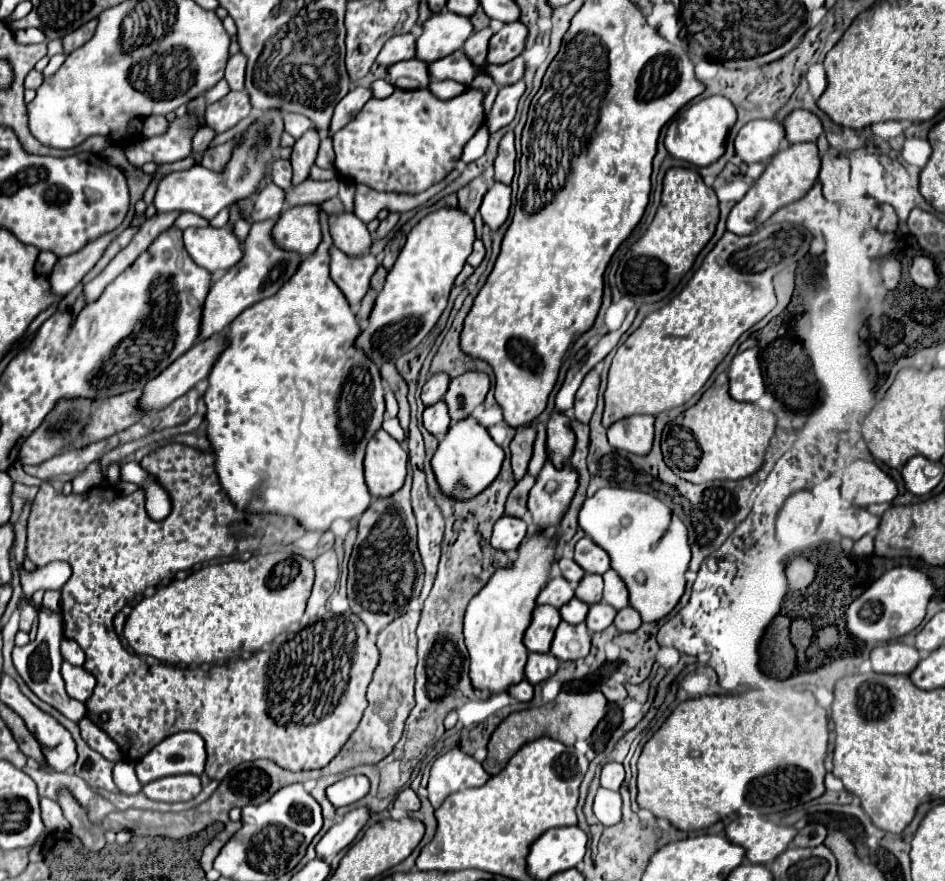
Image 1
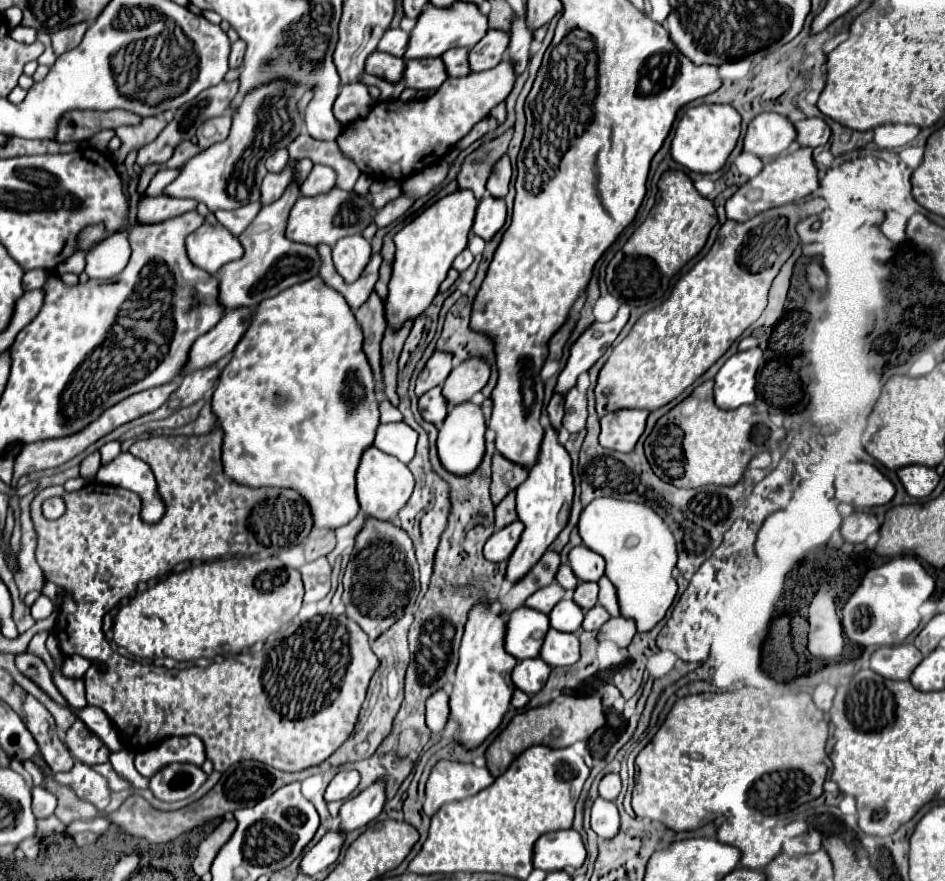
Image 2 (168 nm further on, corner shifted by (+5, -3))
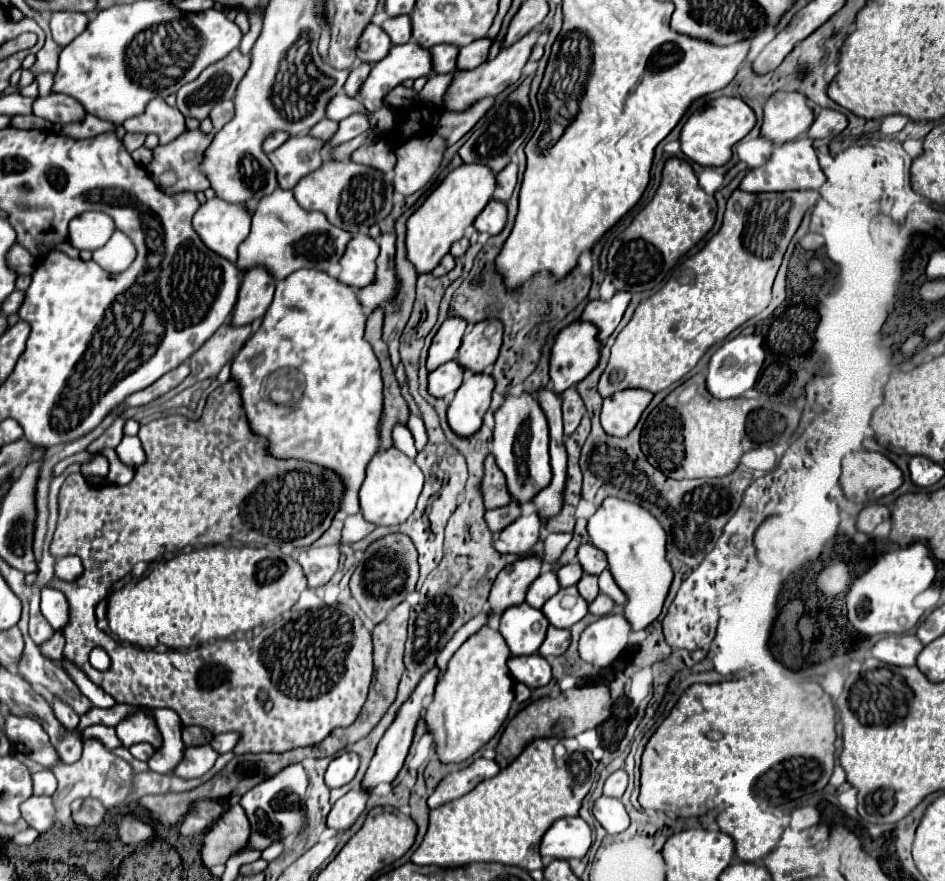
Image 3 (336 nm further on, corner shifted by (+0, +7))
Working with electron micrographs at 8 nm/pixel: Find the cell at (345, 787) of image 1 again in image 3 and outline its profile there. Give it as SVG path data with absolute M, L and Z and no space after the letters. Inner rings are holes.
M345 751L345 753L337 755L337 757L329 763L327 773L325 773L325 783L327 783L327 787L335 789L335 787L347 785L347 783L355 777L357 769L359 769L359 757L357 757L357 753Z

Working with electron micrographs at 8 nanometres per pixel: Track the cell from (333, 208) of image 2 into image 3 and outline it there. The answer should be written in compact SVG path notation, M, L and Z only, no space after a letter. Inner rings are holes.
M325 159L323 165L303 177L293 189L297 203L307 211L321 211L327 219L353 235L367 233L371 225L381 223L393 209L393 185L385 183L385 173L353 161Z

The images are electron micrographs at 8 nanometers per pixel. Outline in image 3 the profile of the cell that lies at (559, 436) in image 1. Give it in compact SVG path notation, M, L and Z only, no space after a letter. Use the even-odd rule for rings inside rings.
M579 319L569 323L555 335L555 343L551 347L551 359L549 359L549 375L551 375L555 393L563 393L565 389L577 385L597 367L601 359L601 341L597 339L597 335L599 335L599 329L593 323L579 321Z

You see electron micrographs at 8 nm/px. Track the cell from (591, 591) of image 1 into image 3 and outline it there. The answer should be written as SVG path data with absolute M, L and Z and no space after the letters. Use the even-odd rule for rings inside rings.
M583 575L581 577L581 581L577 583L577 589L579 589L579 595L587 601L587 603L591 603L597 595L599 595L599 585L597 585L597 577L595 575Z

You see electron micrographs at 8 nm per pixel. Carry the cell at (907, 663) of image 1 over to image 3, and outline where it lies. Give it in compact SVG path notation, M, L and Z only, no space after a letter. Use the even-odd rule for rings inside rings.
M887 635L873 645L871 655L887 665L909 667L915 665L921 649L923 645L915 635Z

